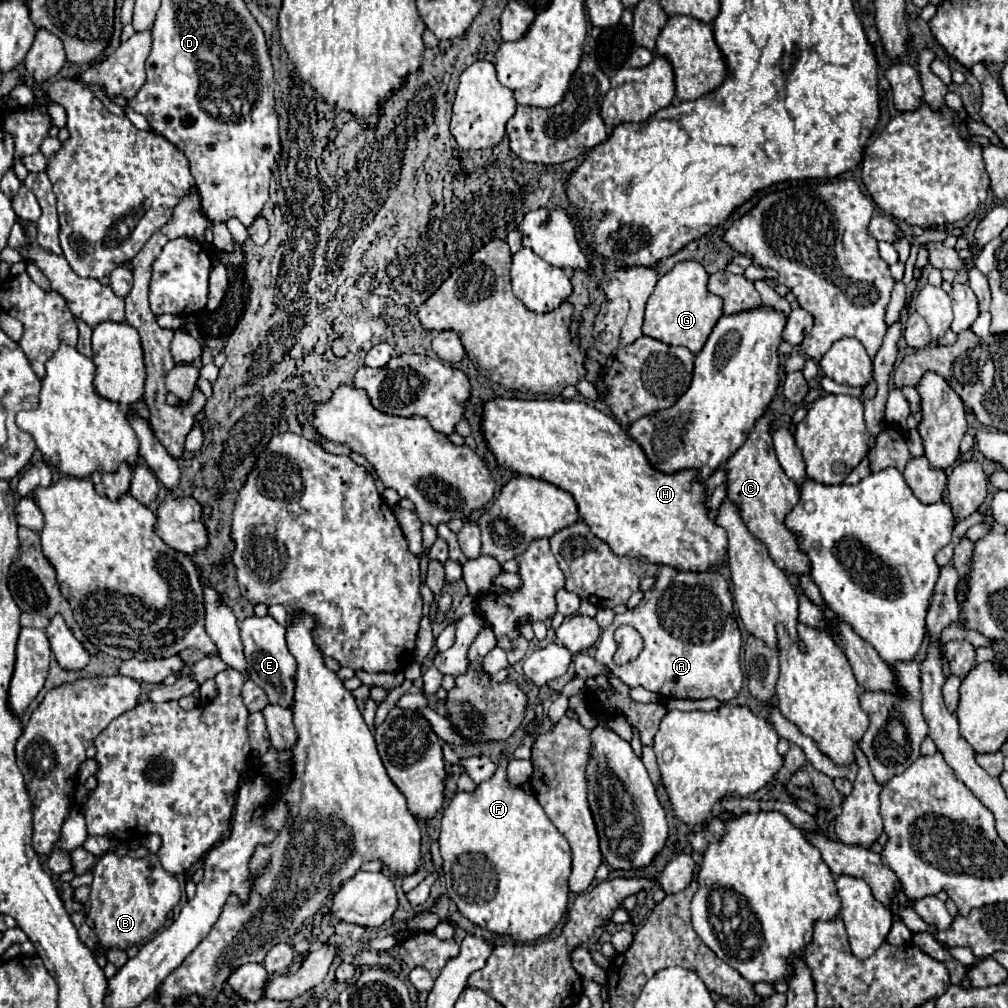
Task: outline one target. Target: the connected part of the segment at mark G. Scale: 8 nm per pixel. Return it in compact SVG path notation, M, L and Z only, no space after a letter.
M680 262L666 272L648 298L642 332L670 346L686 346L692 354L698 354L708 340L712 328L722 316L722 298L708 292L708 274L698 262Z

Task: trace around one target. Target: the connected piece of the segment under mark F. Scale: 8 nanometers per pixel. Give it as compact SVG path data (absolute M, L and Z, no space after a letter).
M498 766L496 774L482 782L474 792L458 792L452 798L442 818L440 852L444 858L442 870L448 896L462 916L488 932L528 944L548 936L568 908L570 846L556 826L552 826L550 818L536 802L536 796L524 792L520 786L512 786L506 778L506 768L502 766Z

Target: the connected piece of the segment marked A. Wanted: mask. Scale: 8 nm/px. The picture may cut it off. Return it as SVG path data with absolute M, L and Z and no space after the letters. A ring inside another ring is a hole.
M660 566L656 584L644 594L642 602L626 614L618 614L614 622L602 630L594 658L610 666L612 674L628 686L644 686L666 698L718 698L728 702L736 698L742 688L742 638L732 612L732 594L722 574L714 570L694 574ZM620 626L632 626L640 632L644 648L628 664L616 666L612 662L618 650L614 632Z

